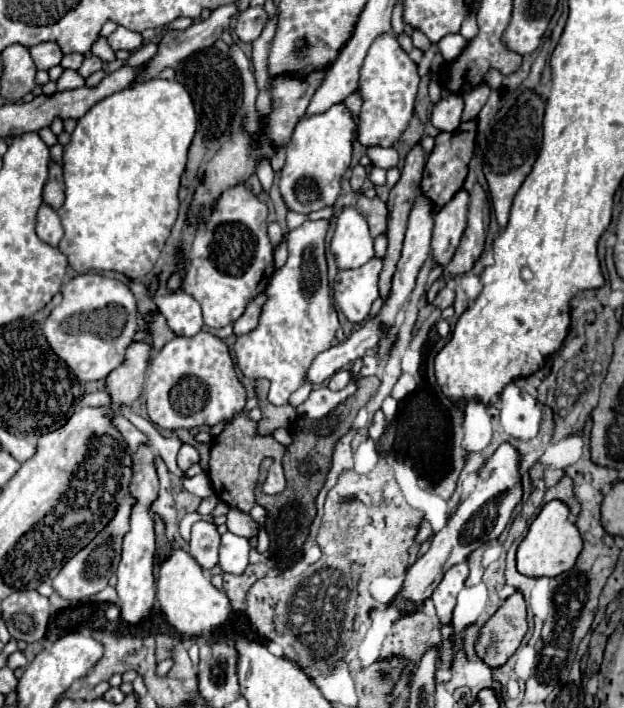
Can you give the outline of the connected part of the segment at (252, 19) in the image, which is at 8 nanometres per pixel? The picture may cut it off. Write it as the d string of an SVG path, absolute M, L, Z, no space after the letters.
M248 7L244 13L240 13L236 23L236 35L244 43L252 43L260 37L264 25L268 23L268 15L262 7Z

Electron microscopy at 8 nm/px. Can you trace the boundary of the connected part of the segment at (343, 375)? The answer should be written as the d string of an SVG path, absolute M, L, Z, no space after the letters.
M342 369L342 371L338 371L338 373L332 375L332 379L328 381L328 387L332 391L340 391L340 389L344 389L348 385L348 381L350 381L350 371Z

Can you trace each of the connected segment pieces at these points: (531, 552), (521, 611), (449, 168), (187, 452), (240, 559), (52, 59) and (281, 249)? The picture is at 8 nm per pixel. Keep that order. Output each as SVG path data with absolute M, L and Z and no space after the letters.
M550 501L530 523L526 537L518 545L516 569L526 577L556 577L574 567L582 551L582 537L574 523L568 521L568 507L562 501Z
M514 593L482 625L476 639L476 655L490 669L502 667L522 643L526 631L526 603L520 593Z
M472 119L472 121L464 121L456 131L440 133L436 137L436 147L428 157L424 177L422 177L422 185L420 185L422 193L434 201L436 209L446 205L462 189L464 179L468 175L468 163L470 163L470 159L474 155L476 133L478 133L478 121Z
M182 445L182 449L178 451L178 467L186 471L194 463L198 463L198 451L192 445Z
M224 533L220 543L220 569L224 573L242 575L248 567L248 555L250 555L250 543L244 537L238 537L234 533Z
M52 41L30 47L30 55L32 55L36 67L42 71L48 71L50 67L58 65L62 59L62 51L60 51L58 43L52 43Z
M286 237L282 238L281 243L274 250L274 266L276 269L282 267L288 258L287 240Z

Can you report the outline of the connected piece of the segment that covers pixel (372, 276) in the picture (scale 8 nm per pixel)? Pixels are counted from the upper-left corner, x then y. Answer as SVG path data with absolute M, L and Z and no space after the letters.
M374 257L358 269L340 269L332 287L333 304L350 323L362 323L378 297L382 259Z

